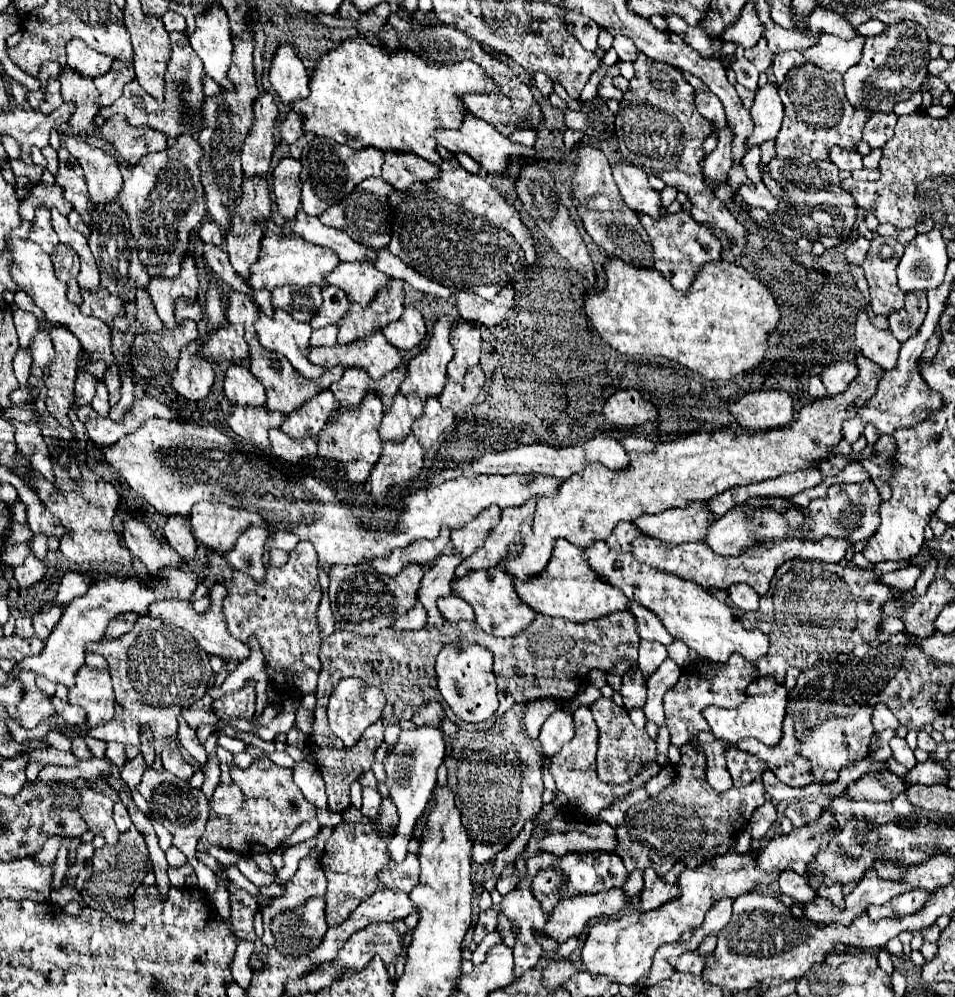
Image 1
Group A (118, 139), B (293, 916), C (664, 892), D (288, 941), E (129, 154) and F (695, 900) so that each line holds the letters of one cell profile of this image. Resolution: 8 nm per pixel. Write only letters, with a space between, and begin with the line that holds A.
A E
B D
C
F

